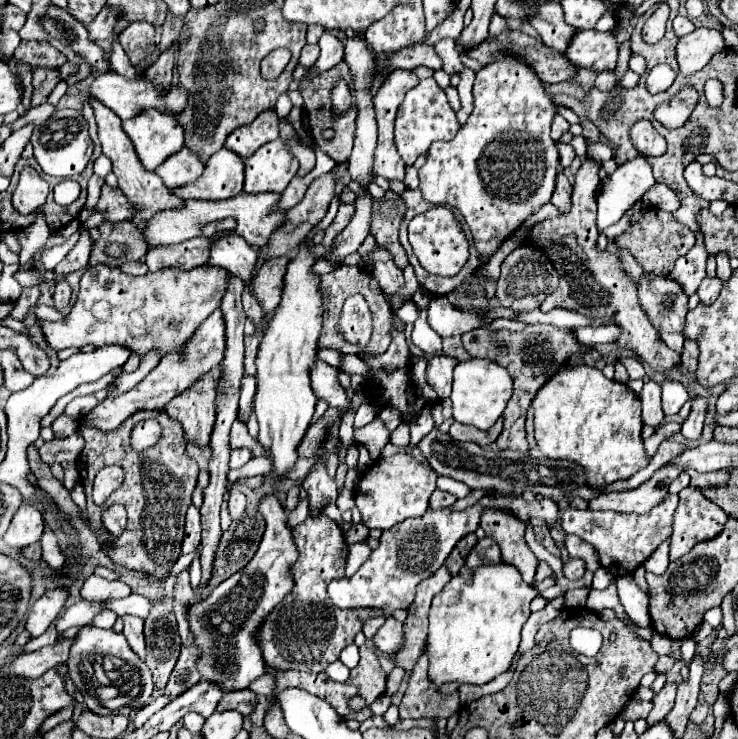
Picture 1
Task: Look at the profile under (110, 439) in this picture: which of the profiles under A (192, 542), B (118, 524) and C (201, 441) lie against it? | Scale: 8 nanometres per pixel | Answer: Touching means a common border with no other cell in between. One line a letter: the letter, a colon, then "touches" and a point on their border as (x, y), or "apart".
A: touches (184, 528)
B: touches (103, 520)
C: touches (178, 422)

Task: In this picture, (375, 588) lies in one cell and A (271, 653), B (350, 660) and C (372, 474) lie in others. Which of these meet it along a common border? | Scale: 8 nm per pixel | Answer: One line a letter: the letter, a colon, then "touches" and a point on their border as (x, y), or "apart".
A: touches (348, 610)
B: apart
C: touches (405, 519)

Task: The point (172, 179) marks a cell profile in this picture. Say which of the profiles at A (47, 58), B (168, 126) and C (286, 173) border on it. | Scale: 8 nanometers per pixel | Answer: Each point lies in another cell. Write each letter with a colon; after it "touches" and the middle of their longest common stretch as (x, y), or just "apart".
A: apart
B: touches (169, 157)
C: apart

